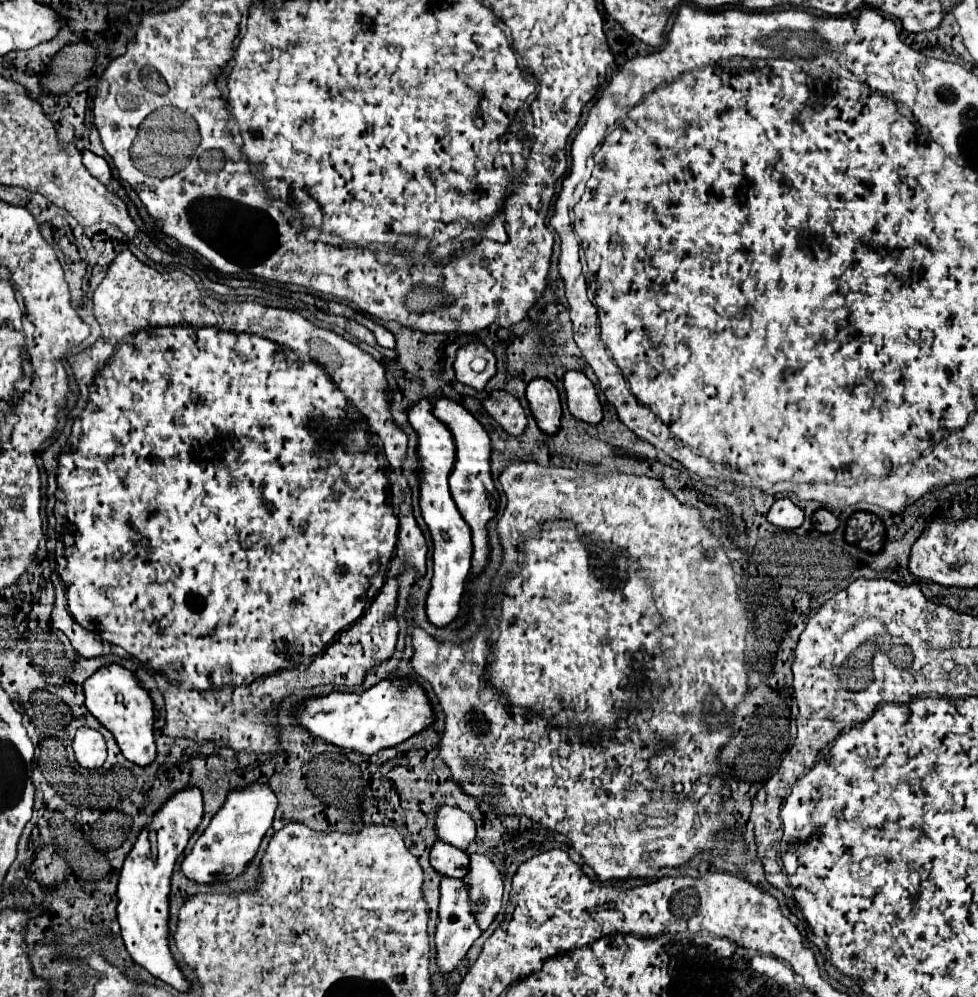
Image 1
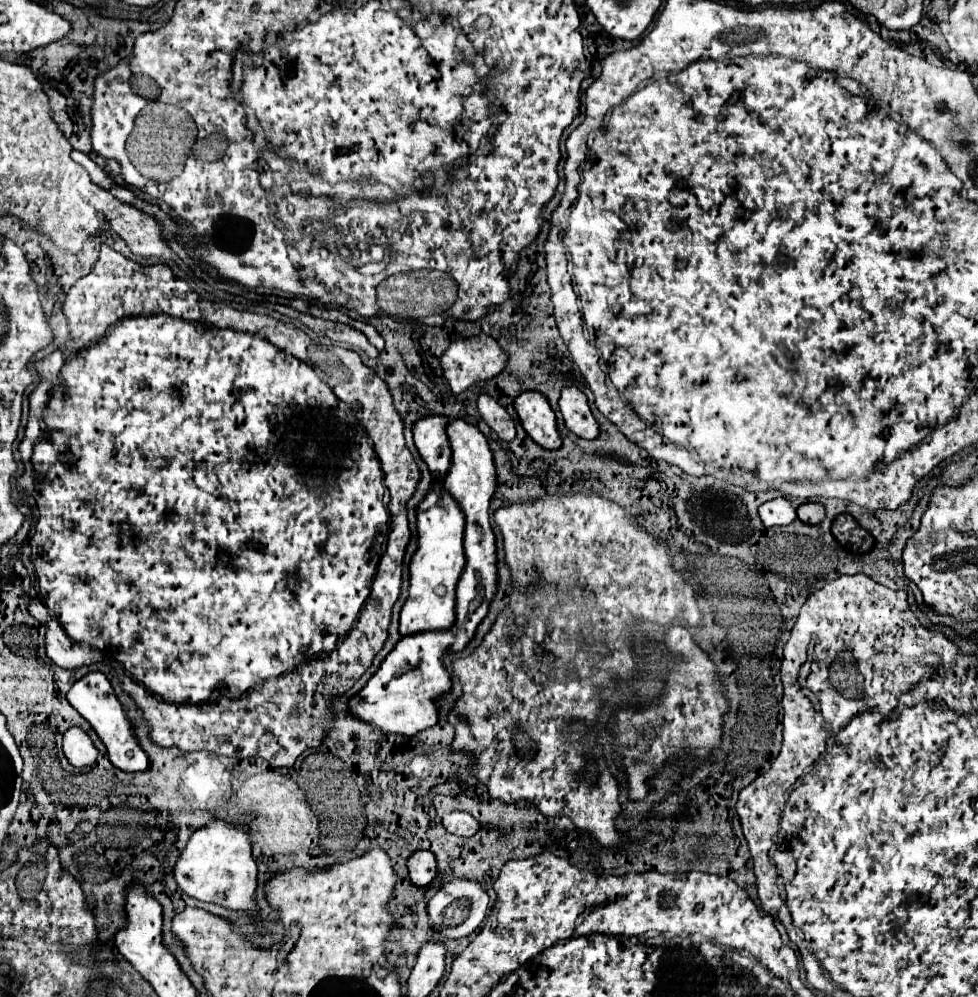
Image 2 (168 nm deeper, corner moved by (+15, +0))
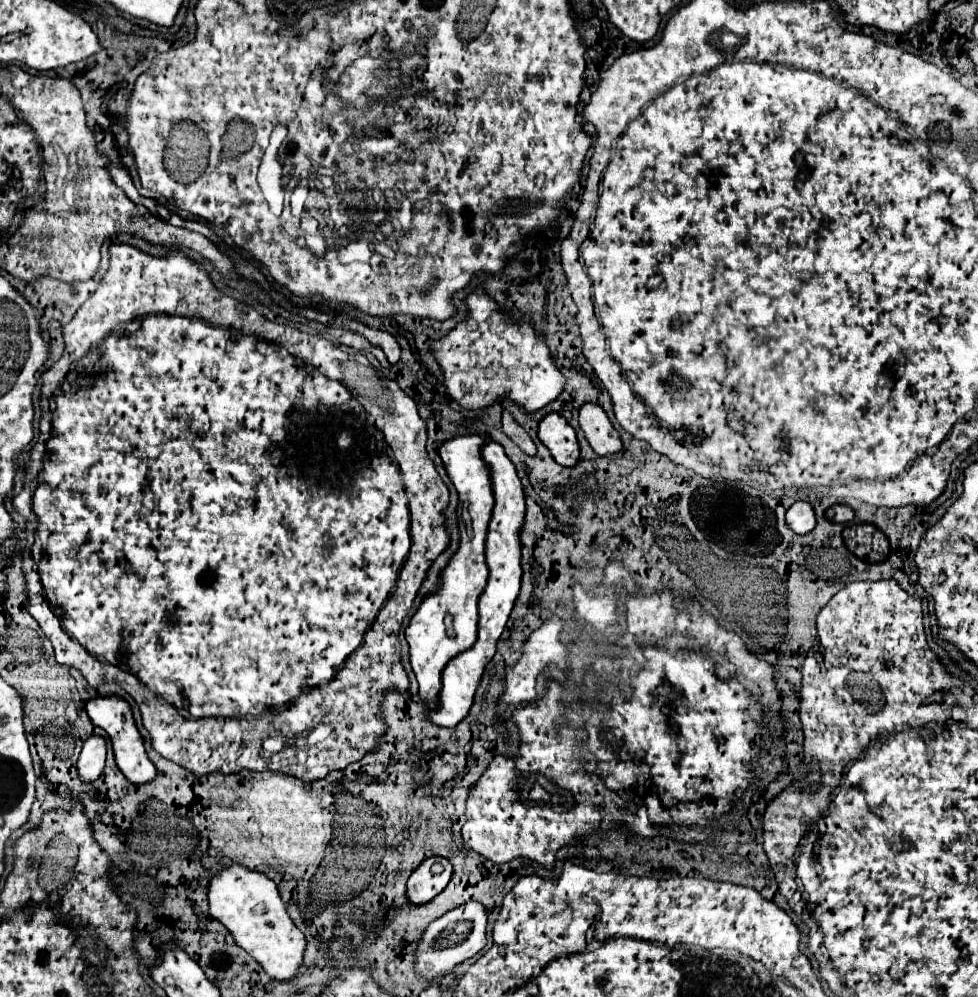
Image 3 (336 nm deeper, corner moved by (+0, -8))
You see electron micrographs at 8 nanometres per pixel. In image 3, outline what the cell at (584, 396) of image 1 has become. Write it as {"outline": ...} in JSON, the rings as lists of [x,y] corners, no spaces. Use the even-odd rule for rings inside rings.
{"outline":[[[586,402],[580,408],[580,428],[584,430],[586,440],[590,442],[592,450],[598,456],[608,456],[608,454],[620,452],[620,448],[622,448],[620,434],[612,426],[612,422],[606,416],[606,412],[602,410],[602,406],[598,406],[594,402]]]}

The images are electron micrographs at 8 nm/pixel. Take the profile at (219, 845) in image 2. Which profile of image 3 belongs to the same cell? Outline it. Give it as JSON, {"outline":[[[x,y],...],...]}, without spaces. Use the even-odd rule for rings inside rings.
{"outline":[[[232,862],[210,878],[208,902],[212,918],[220,920],[230,930],[236,944],[242,946],[268,972],[270,978],[290,980],[298,974],[306,938],[290,920],[276,884],[266,874]]]}

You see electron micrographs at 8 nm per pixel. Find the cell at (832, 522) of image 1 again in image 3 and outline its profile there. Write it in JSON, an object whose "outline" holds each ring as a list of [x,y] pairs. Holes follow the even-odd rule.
{"outline":[[[832,506],[826,510],[826,518],[830,522],[850,522],[854,518],[854,512],[848,506]]]}

